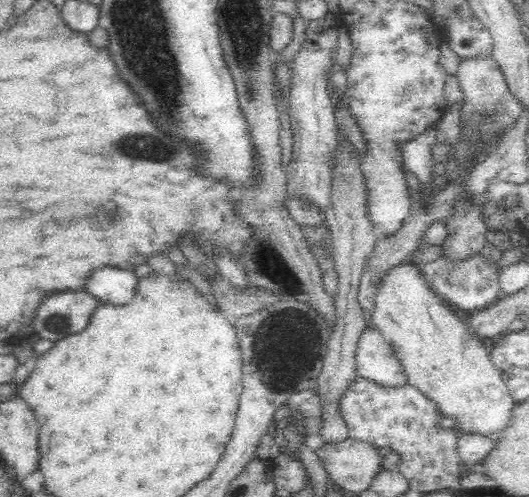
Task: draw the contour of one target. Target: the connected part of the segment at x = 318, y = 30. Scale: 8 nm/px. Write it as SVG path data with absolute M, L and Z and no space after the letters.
M331 18L310 20L301 53L295 57L297 65L292 72L290 124L292 125L291 169L287 170L288 191L302 189L322 209L327 207L331 191L331 176L334 167L335 147L335 102L328 91L326 70L334 68L332 51L338 45L338 31Z

